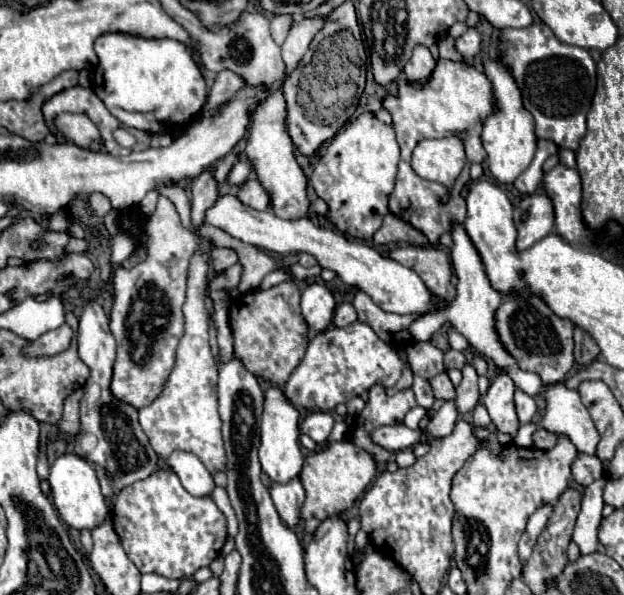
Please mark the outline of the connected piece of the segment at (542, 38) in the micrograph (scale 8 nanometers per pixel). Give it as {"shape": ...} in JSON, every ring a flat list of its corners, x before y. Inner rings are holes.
{"shape":[[535,22,523,30,505,28,501,32,499,56,523,92,523,104,535,118,537,138,555,140,555,144,575,152,585,136,585,116,595,94,595,62,589,52,557,40,547,24]]}

